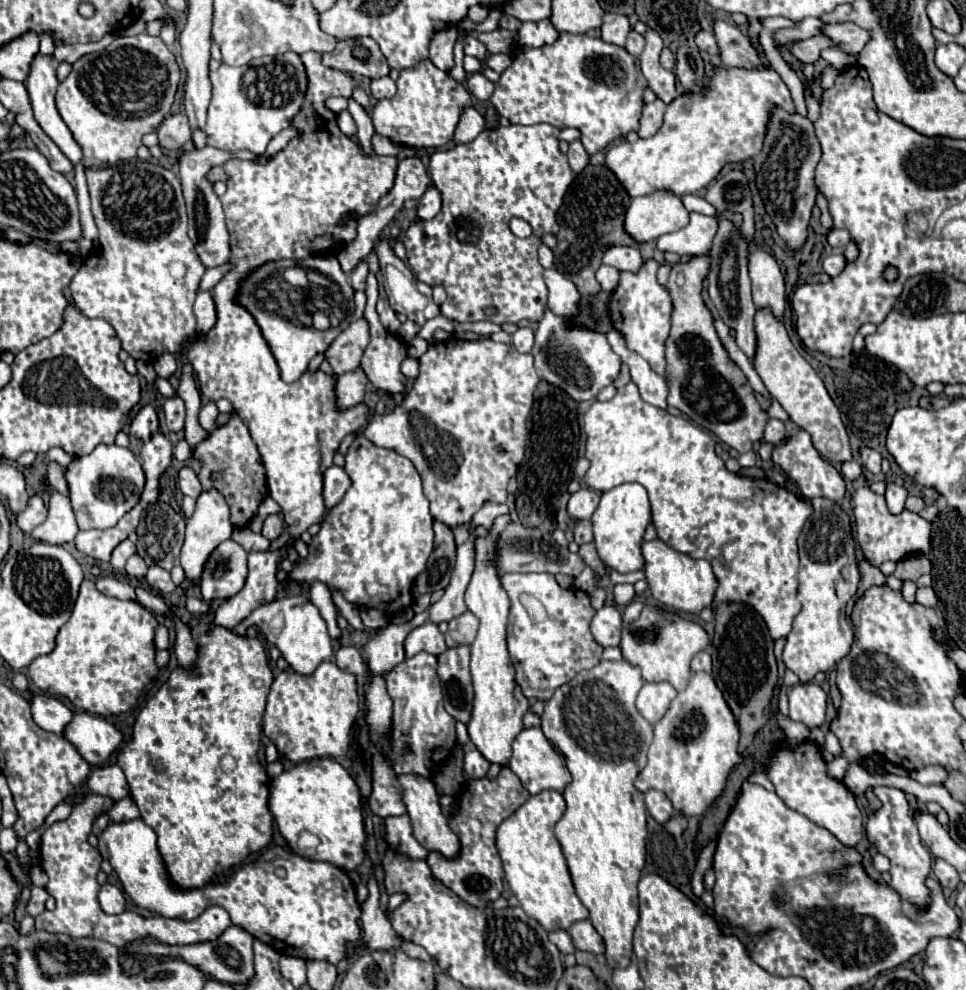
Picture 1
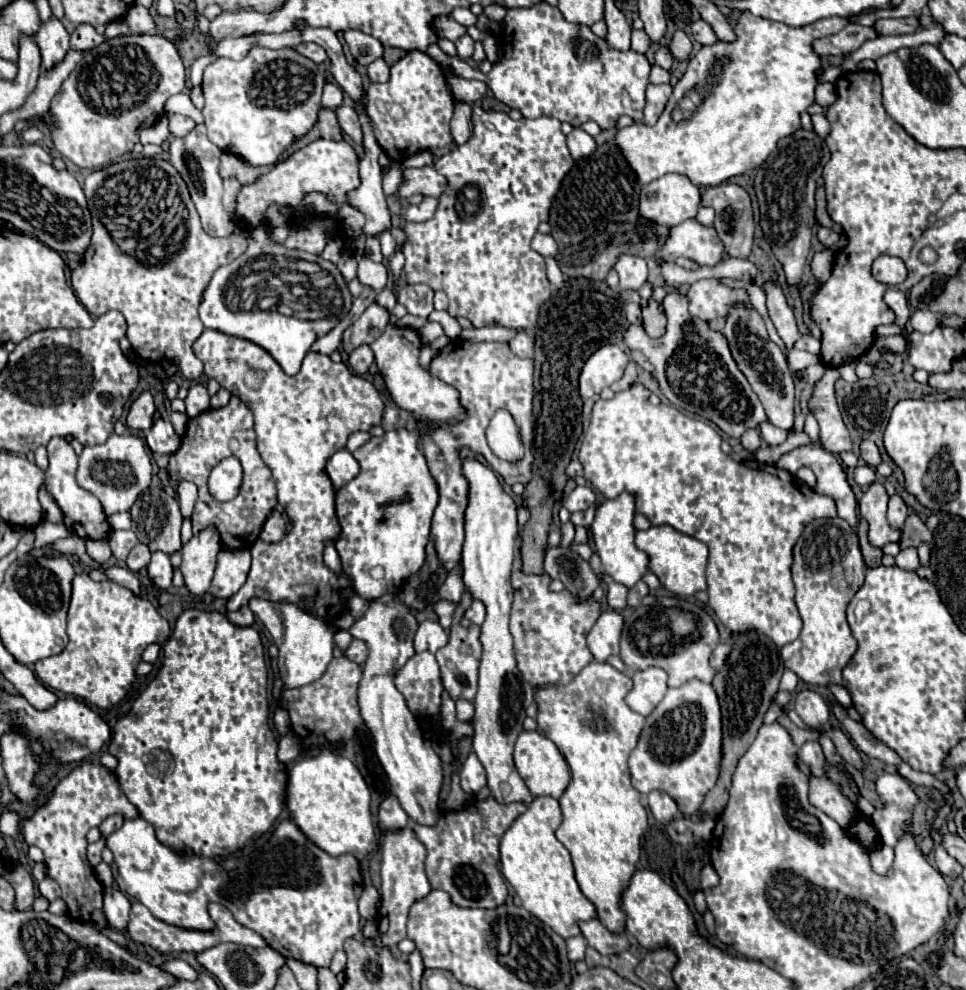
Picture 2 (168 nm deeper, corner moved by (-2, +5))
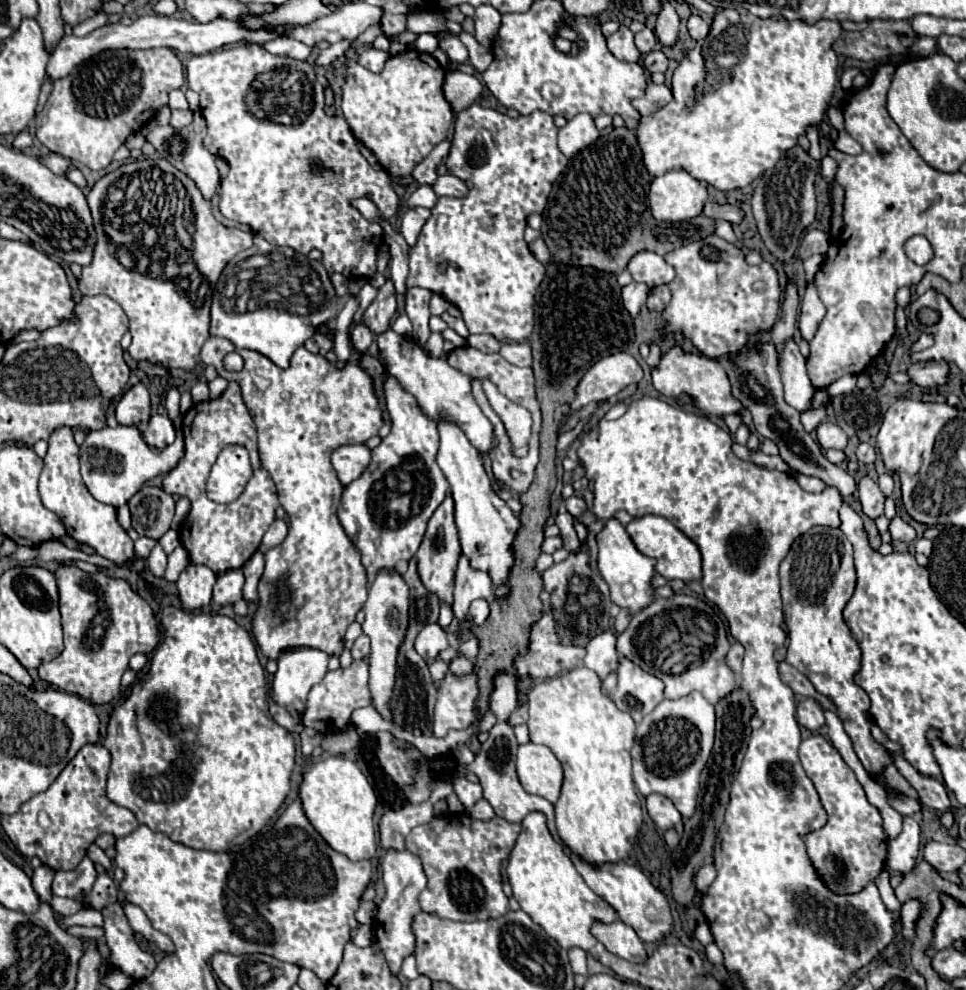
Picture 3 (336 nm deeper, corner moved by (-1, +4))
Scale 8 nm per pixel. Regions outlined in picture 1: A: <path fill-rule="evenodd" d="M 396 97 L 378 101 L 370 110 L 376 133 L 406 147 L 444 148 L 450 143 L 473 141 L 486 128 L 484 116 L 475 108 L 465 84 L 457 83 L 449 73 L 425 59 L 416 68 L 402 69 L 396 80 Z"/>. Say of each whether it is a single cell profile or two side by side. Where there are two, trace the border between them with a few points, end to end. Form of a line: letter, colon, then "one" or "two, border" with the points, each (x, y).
A: two, border (473, 108), (468, 107), (460, 114), (453, 131), (453, 142)

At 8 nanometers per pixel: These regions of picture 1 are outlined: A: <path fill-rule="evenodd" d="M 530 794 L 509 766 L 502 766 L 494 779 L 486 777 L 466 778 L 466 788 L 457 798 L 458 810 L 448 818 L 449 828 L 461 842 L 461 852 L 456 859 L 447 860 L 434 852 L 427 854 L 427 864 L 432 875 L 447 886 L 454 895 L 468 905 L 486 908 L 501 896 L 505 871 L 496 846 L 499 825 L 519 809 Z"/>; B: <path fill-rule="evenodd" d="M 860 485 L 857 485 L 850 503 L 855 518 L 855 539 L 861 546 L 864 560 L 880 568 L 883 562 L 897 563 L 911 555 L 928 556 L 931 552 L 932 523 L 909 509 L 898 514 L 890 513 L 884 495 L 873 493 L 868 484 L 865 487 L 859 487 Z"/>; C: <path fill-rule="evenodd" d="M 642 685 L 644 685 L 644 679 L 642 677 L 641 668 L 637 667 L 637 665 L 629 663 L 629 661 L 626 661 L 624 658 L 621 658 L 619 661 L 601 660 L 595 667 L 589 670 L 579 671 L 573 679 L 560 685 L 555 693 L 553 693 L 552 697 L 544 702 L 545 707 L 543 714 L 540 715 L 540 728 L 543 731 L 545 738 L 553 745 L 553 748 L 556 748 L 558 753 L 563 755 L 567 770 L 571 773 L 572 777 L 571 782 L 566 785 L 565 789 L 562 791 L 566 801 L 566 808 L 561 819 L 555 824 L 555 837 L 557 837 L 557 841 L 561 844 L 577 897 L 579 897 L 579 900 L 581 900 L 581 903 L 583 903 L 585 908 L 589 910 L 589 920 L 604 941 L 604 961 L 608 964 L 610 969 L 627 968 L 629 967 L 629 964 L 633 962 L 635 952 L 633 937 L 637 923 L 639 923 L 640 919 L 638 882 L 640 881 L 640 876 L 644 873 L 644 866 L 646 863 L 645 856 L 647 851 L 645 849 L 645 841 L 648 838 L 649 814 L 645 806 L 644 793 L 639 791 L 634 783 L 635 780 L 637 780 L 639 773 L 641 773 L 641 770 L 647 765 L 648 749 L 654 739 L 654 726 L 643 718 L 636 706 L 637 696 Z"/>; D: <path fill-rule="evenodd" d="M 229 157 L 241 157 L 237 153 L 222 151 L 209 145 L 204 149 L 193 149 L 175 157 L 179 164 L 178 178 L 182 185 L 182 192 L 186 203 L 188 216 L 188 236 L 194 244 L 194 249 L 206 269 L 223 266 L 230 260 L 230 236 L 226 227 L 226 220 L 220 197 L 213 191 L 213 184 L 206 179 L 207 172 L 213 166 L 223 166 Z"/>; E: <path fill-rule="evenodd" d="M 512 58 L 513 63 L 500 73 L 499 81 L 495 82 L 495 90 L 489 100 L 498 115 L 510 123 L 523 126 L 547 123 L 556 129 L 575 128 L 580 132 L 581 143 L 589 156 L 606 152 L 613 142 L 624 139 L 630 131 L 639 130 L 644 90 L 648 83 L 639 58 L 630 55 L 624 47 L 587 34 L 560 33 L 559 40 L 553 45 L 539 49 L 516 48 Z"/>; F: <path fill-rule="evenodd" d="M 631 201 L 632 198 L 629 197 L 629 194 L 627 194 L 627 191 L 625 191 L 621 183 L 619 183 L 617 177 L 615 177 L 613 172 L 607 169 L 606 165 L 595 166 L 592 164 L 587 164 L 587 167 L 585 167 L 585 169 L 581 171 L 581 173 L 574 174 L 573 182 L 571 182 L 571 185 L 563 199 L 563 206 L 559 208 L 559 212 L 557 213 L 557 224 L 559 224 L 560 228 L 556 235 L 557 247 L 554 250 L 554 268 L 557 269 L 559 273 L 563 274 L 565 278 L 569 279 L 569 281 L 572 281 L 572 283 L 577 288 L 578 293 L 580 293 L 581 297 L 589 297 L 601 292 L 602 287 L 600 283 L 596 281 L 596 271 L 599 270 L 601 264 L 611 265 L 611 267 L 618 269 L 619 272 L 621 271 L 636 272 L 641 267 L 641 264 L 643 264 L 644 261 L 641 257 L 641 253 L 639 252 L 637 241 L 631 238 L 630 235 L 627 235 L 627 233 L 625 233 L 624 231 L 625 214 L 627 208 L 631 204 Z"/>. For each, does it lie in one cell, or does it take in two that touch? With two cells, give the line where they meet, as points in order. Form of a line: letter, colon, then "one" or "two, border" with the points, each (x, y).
A: one
B: one
C: one
D: one
E: one
F: two, border (637, 246), (620, 243), (612, 244), (602, 255), (602, 263)

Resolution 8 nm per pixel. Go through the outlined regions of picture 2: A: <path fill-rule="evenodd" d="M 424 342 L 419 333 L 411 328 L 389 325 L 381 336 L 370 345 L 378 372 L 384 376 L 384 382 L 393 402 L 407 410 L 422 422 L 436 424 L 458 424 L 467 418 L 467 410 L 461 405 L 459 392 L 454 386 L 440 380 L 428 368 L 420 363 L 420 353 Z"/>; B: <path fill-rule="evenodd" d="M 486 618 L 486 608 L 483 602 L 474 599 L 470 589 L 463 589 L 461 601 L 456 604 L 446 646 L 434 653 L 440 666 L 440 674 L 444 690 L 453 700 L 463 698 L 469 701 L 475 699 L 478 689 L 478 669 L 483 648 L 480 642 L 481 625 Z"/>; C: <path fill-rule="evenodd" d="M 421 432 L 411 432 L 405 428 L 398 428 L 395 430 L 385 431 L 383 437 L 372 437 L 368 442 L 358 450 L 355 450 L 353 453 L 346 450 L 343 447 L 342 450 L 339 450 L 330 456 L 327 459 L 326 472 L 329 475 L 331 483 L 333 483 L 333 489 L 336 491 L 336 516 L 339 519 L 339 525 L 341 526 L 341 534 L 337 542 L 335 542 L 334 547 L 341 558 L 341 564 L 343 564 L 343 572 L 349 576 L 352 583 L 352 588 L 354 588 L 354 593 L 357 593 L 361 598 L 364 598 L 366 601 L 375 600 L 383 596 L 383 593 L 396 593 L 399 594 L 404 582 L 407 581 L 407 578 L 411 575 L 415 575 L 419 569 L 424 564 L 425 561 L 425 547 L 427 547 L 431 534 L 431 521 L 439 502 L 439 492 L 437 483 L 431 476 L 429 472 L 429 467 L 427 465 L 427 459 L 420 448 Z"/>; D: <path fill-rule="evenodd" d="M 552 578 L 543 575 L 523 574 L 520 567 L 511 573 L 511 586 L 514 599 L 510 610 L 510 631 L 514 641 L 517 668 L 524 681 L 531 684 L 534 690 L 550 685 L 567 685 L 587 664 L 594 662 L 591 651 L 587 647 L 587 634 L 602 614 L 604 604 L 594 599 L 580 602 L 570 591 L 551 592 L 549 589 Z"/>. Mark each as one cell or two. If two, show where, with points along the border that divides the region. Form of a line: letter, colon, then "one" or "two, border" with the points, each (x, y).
A: one
B: two, border (474, 599), (465, 610), (461, 621), (464, 624), (474, 623), (480, 625)
C: two, border (352, 453), (358, 462), (358, 472), (348, 482), (335, 490)
D: one

